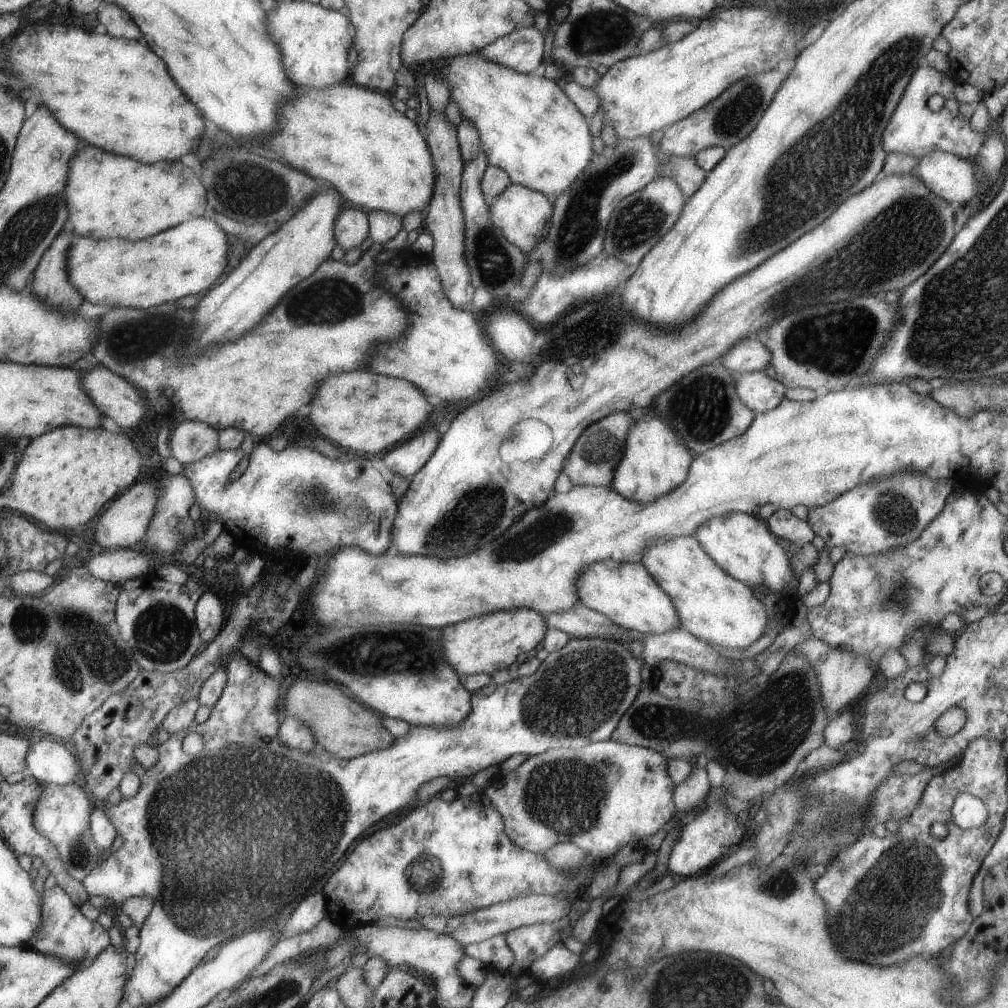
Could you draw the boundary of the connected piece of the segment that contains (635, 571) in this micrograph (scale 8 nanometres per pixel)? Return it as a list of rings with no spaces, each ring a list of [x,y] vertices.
[[[591,562],[583,574],[577,576],[575,590],[577,598],[586,608],[603,614],[620,628],[651,635],[681,628],[669,596],[657,586],[639,562]]]

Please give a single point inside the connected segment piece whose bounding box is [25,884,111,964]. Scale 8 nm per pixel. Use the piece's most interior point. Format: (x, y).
(64, 932)

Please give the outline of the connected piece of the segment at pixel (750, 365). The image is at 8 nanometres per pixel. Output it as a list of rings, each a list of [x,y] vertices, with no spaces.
[[[746,339],[731,346],[718,361],[734,375],[764,371],[770,365],[769,358],[771,354],[765,346],[755,339]]]

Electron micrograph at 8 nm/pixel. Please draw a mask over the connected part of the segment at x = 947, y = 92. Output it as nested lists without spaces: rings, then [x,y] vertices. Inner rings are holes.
[[[927,64],[913,71],[899,103],[881,134],[883,151],[886,154],[900,153],[913,158],[921,158],[932,151],[941,151],[963,160],[973,159],[984,142],[984,136],[981,132],[975,132],[970,122],[959,116],[960,104],[954,96],[956,83],[950,74],[937,72]],[[934,94],[943,96],[945,100],[941,110],[937,112],[931,112],[926,106],[927,100]]]

